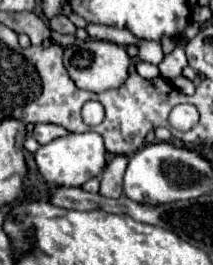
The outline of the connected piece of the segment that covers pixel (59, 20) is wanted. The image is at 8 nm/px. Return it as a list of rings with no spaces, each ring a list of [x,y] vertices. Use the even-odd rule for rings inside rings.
[[[54,16],[52,20],[50,20],[50,28],[52,30],[56,30],[56,32],[62,32],[62,34],[72,34],[72,32],[76,32],[76,26],[68,20],[68,16]]]

